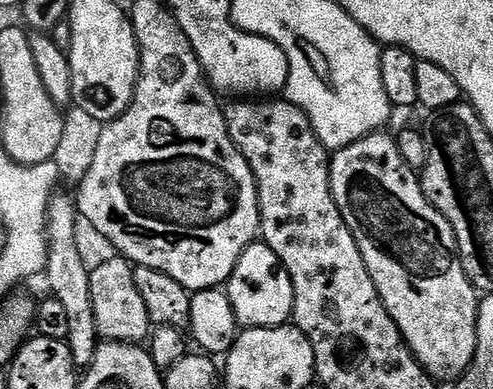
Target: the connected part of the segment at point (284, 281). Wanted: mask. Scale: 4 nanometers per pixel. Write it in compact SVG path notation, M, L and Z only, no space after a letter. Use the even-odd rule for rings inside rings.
M261 242L248 245L244 254L240 254L224 291L230 297L237 323L243 329L281 328L294 315L294 287L290 281L290 275L287 274L286 267L280 262L280 258L276 258L274 251Z

